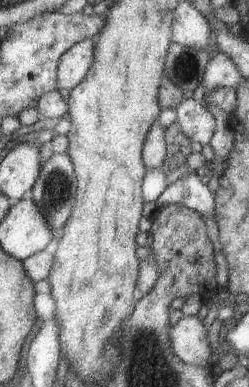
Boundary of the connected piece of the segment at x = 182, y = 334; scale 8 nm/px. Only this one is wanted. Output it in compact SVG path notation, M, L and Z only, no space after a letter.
M182 316L180 320L170 326L169 336L171 336L171 348L175 356L188 365L209 368L209 360L213 354L213 348L209 344L208 332L205 329L203 320L197 316Z

